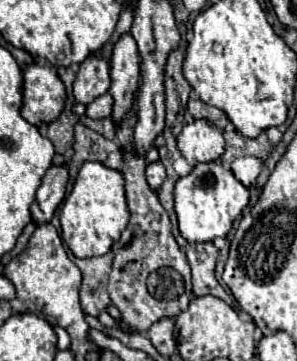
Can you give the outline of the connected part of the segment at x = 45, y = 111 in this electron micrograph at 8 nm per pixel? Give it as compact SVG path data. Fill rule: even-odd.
M33 64L23 72L23 104L21 104L21 116L31 122L33 126L39 126L41 122L49 124L53 122L59 114L61 108L65 106L65 86L61 78L57 76L55 68L51 66L39 66Z

